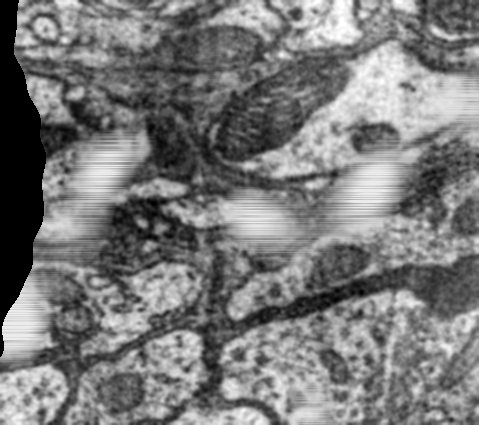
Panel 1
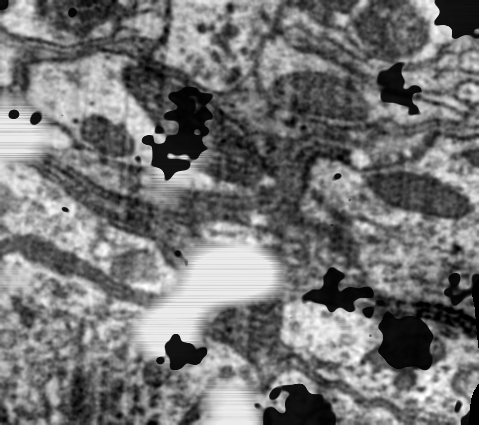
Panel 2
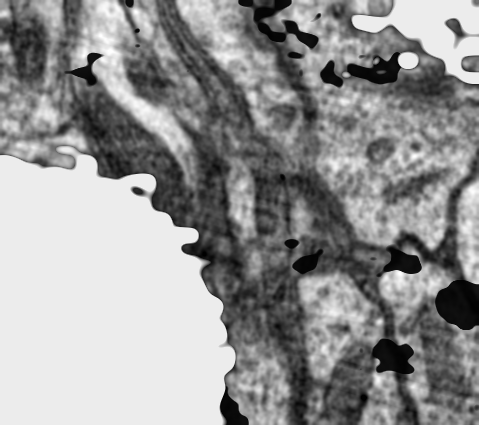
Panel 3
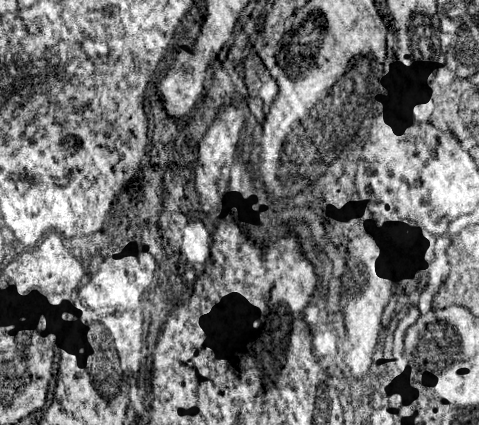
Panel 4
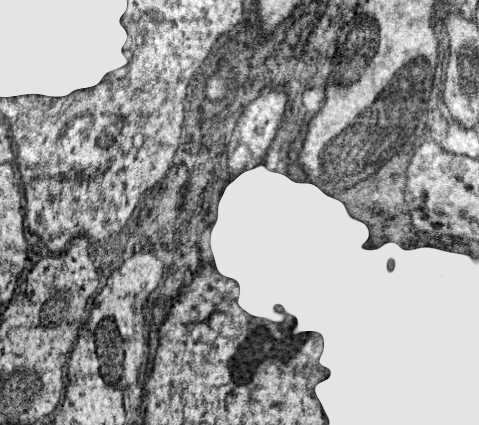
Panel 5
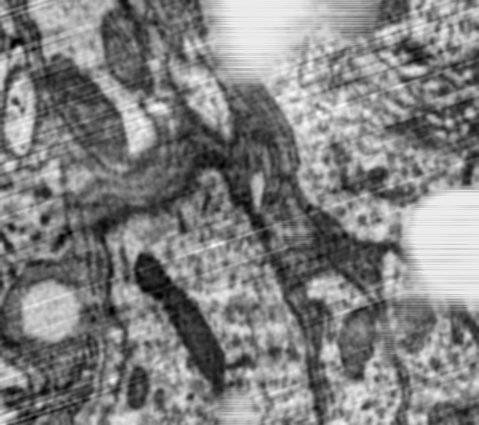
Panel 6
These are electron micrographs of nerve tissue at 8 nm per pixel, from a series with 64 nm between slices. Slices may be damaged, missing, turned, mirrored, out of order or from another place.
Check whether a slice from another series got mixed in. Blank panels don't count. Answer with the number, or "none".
none

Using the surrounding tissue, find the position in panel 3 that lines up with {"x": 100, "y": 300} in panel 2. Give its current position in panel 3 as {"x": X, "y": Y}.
{"x": 325, "y": 92}

